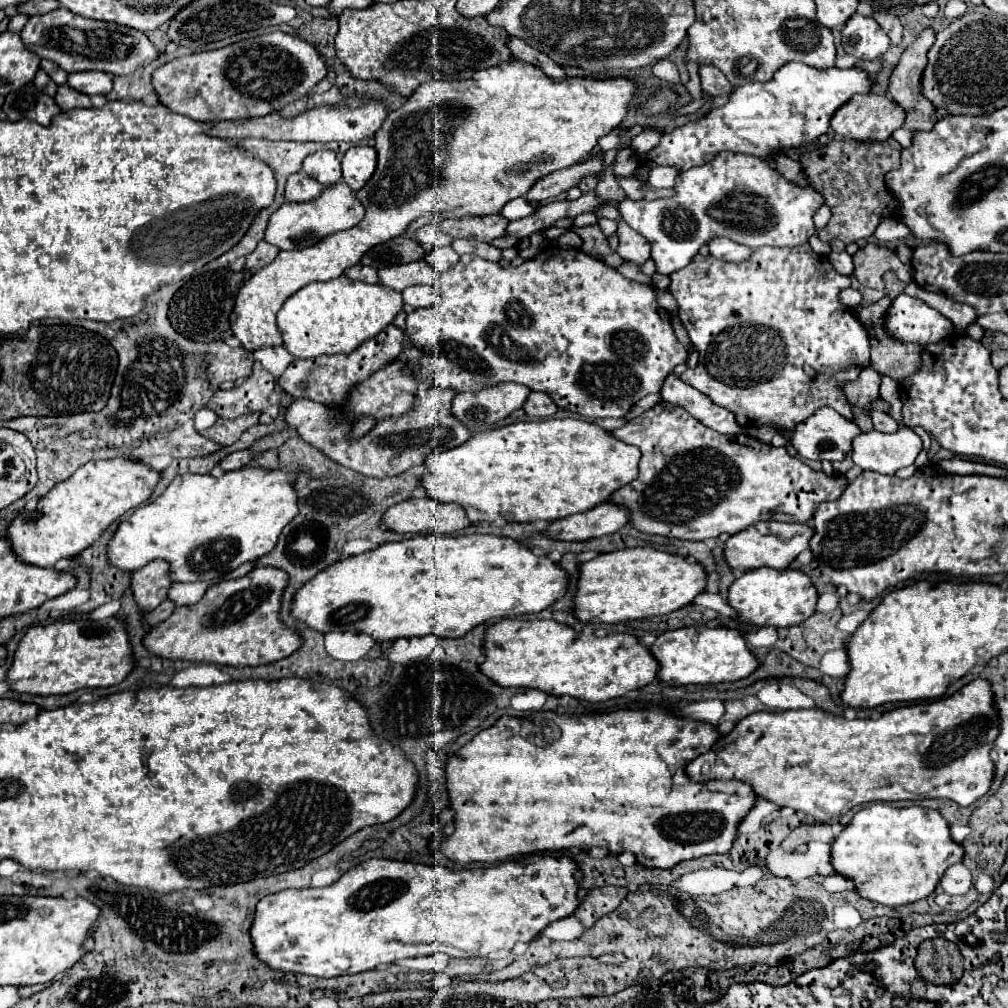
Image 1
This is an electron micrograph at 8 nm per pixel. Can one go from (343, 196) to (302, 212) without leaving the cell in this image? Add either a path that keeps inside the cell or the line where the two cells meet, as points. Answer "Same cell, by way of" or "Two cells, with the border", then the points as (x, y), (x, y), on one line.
Same cell, by way of (338, 204), (318, 224), (314, 214)

